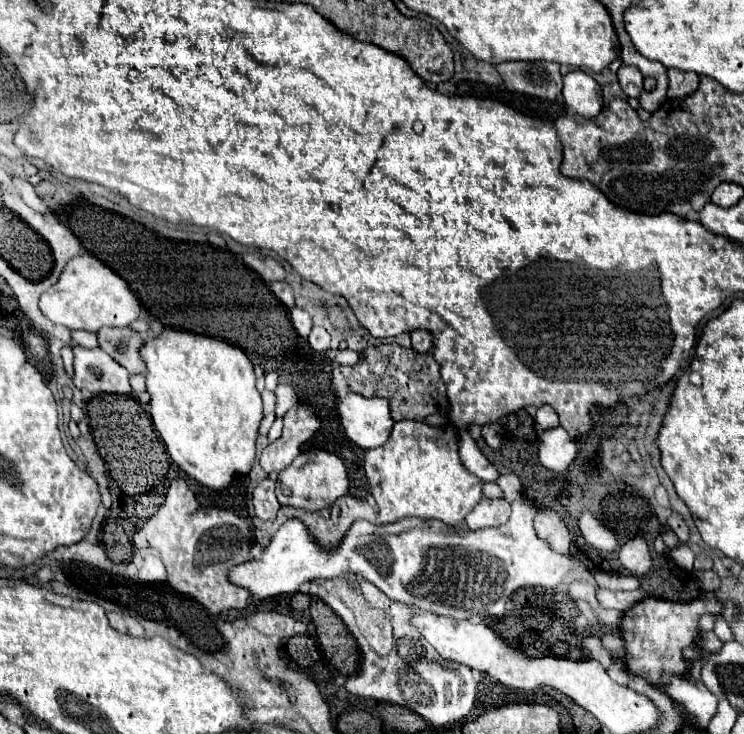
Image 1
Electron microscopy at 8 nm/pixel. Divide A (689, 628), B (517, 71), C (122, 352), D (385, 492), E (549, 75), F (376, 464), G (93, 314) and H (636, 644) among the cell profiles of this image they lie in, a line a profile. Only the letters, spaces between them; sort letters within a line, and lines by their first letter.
A H
B E
C
D F
G

